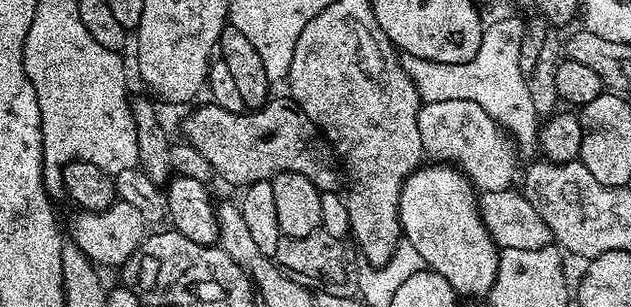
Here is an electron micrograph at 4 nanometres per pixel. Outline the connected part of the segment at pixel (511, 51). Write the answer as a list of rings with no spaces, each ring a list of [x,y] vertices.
[[[505,17],[484,26],[479,51],[467,63],[431,63],[427,59],[401,57],[401,65],[415,83],[422,102],[439,99],[471,99],[479,103],[487,115],[514,142],[536,146],[539,141],[539,118],[533,112],[531,103],[525,96],[525,84],[519,71],[519,51],[523,36],[523,21],[517,17]]]

